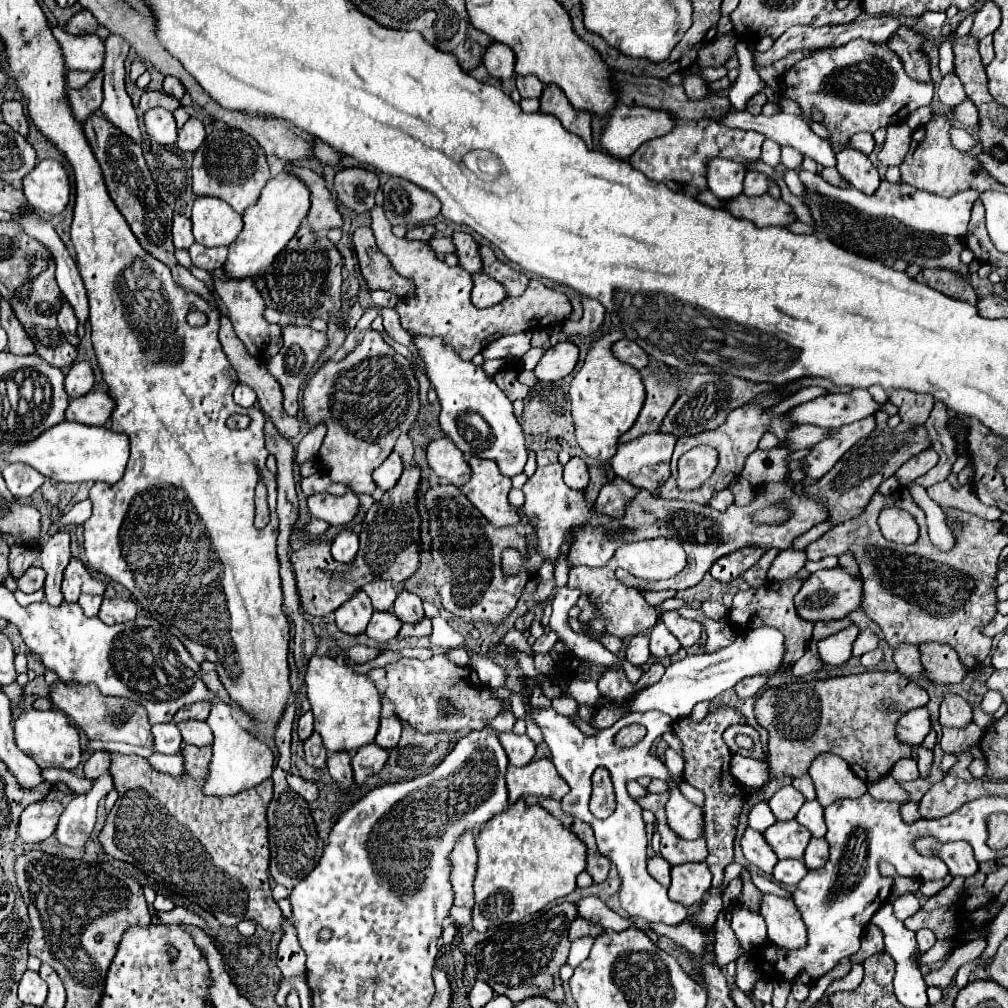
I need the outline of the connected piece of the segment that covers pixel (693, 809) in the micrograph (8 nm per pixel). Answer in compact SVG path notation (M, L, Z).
M671 786L671 798L667 802L667 824L683 840L697 840L705 830L703 810L691 804L677 786Z

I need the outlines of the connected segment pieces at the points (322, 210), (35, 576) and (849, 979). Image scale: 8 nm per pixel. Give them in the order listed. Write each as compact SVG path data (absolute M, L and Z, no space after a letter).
M291 166L289 170L293 174L297 174L311 190L311 210L307 216L307 224L311 226L311 230L323 232L323 230L331 230L331 228L341 228L343 220L341 220L339 208L337 208L335 200L331 198L331 192L329 192L323 176L309 168Z
M31 566L31 568L17 580L19 590L23 590L23 592L27 592L27 594L41 590L41 588L43 588L43 582L45 582L45 572L43 572L43 568L39 568L39 566Z
M854 964L845 978L834 980L826 990L826 995L831 995L838 991L851 991L856 989L864 976L863 964Z

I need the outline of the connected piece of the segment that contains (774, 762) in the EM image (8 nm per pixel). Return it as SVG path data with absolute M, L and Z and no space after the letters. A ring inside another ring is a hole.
M863 672L855 676L839 676L827 680L811 680L811 682L793 682L783 684L779 688L765 688L759 698L755 698L755 718L769 732L767 754L763 760L745 758L741 754L731 756L731 774L735 780L747 788L761 788L773 778L799 778L807 774L811 760L821 752L831 752L841 756L849 768L865 782L873 784L889 774L893 764L901 758L911 758L911 746L897 742L895 724L897 720L919 706L925 706L929 700L927 692L917 686L911 678L899 672Z

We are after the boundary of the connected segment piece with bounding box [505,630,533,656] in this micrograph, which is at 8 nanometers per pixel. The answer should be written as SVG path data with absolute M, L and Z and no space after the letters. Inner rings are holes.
M509 630L509 632L505 634L505 642L511 644L513 648L517 648L517 650L529 654L529 656L533 656L533 650L531 650L527 638L523 636L523 632L519 632L519 630Z

